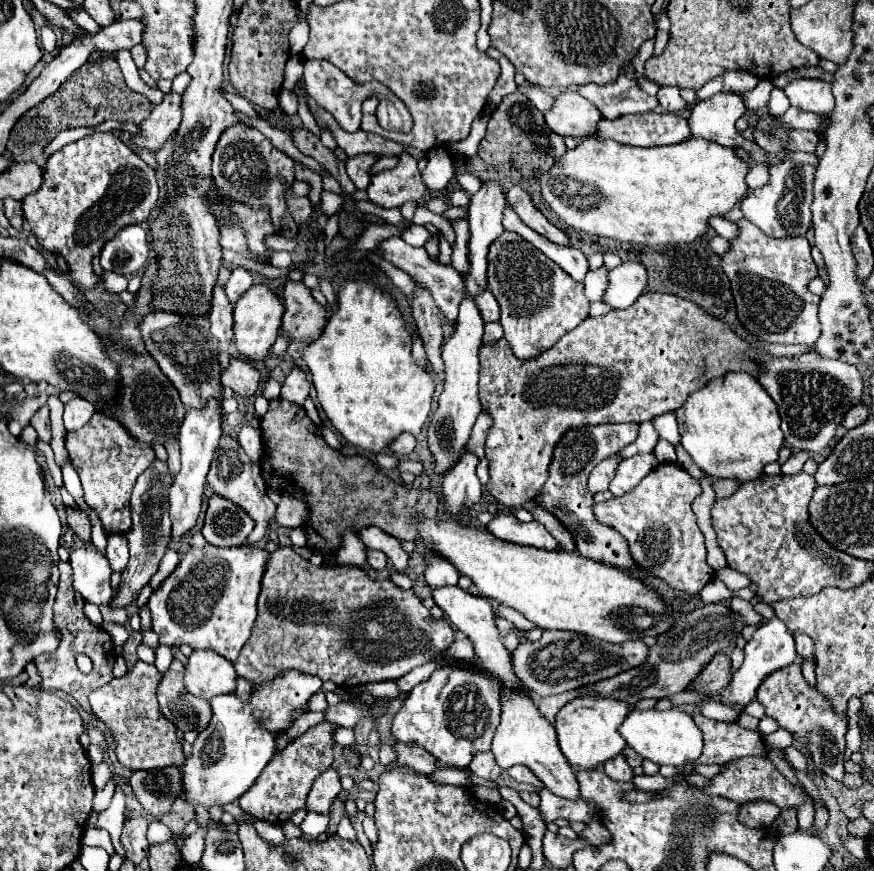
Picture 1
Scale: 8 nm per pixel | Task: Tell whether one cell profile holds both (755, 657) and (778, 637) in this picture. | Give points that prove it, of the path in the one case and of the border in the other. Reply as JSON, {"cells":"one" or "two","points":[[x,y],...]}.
{"cells":"one","points":[[768,644]]}

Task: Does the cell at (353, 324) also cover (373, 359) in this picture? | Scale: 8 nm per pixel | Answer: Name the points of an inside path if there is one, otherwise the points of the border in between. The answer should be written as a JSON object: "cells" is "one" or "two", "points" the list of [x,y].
{"cells":"one","points":[[354,344]]}

